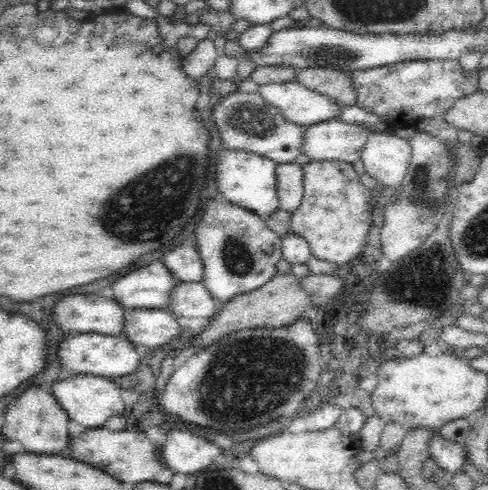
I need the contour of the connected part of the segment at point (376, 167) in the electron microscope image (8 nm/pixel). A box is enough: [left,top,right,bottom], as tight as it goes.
[360,131,411,188]

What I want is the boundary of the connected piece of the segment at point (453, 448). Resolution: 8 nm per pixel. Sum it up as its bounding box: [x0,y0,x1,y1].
[428,429,464,474]

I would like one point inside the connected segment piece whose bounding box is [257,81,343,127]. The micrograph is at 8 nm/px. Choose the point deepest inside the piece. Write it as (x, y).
(300, 105)

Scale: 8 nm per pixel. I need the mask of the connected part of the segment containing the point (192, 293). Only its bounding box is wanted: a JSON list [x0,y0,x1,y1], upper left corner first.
[166,281,218,318]

